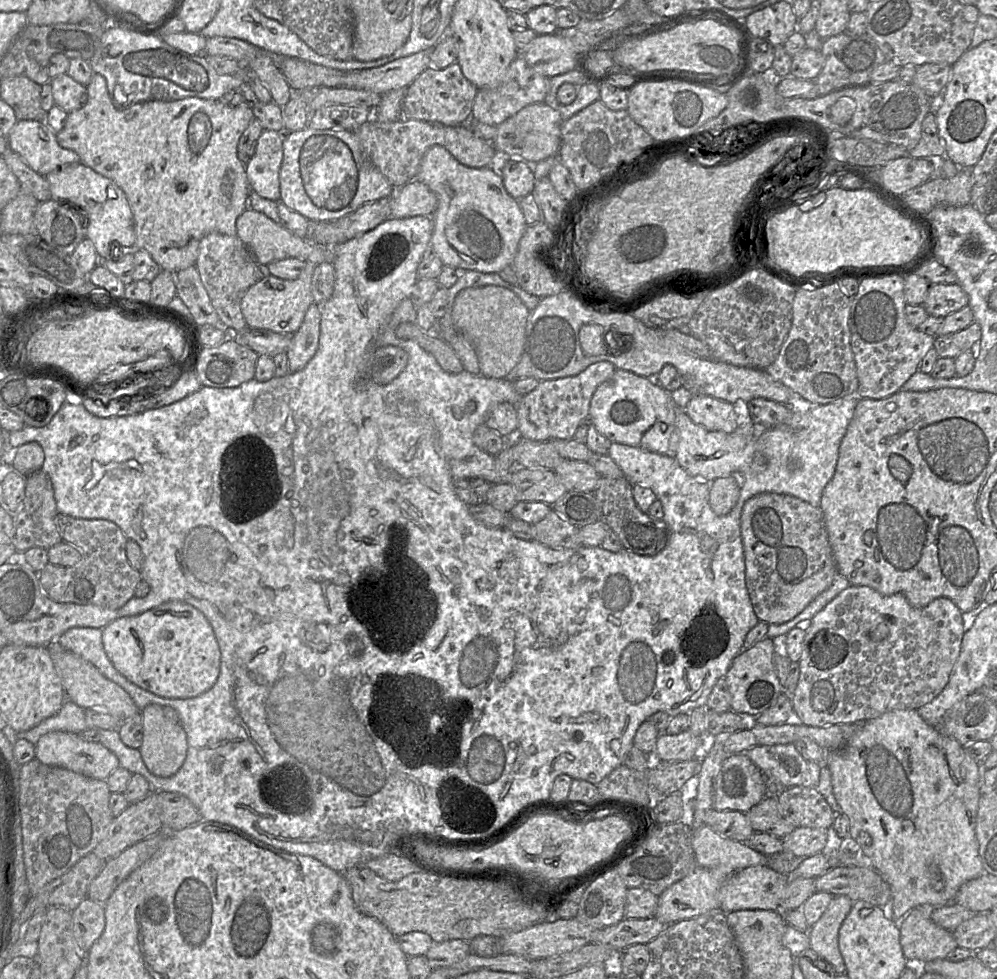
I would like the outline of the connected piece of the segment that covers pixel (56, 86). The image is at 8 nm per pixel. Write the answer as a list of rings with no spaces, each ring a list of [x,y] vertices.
[[[67,74],[57,76],[49,81],[52,88],[54,104],[71,113],[86,104],[86,87]]]

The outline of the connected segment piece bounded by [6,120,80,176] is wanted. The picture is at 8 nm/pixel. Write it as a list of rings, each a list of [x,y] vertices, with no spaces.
[[[18,120],[6,138],[8,148],[43,176],[80,162],[76,152],[58,144],[56,133],[45,120]]]

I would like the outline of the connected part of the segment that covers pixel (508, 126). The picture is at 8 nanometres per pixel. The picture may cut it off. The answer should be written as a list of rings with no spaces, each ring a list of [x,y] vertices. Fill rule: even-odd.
[[[534,103],[524,107],[497,126],[493,146],[496,151],[502,151],[510,156],[520,156],[526,161],[538,163],[548,157],[558,155],[562,123],[563,120],[558,111],[545,103]]]

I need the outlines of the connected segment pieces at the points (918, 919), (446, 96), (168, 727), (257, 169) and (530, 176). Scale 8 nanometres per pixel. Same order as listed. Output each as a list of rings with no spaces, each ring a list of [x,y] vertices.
[[[916,907],[898,922],[900,945],[908,961],[943,959],[958,947],[952,931],[935,924],[929,909]]]
[[[458,62],[443,69],[429,67],[406,88],[402,105],[402,118],[445,126],[468,124],[477,91],[478,88],[463,75]]]
[[[149,704],[141,710],[143,741],[139,750],[147,769],[158,777],[171,777],[182,767],[188,750],[180,723],[166,719],[163,707]]]
[[[264,130],[256,142],[254,155],[245,165],[250,191],[277,202],[280,200],[283,136],[283,132]]]
[[[509,160],[502,169],[502,182],[506,192],[519,200],[532,193],[534,174],[525,162]]]

